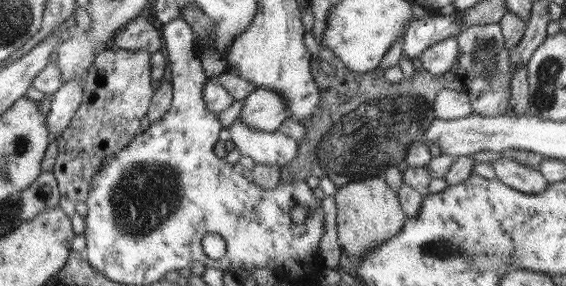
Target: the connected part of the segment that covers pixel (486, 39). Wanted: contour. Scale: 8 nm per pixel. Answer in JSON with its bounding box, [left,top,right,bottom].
[451,23,511,116]

